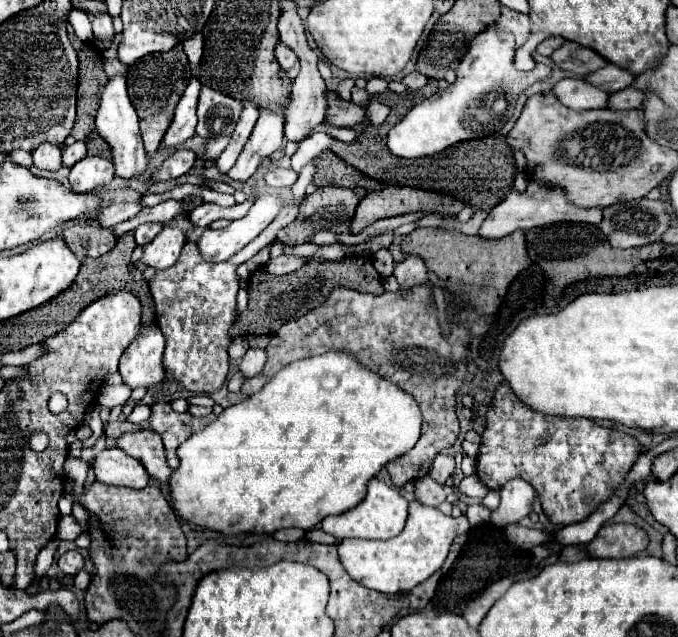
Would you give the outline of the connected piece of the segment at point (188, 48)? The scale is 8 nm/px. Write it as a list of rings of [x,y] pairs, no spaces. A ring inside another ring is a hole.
[[[200,32],[195,34],[195,36],[191,36],[189,40],[183,42],[183,50],[185,50],[185,54],[187,54],[187,58],[189,58],[191,64],[199,64],[199,62],[201,62],[204,46],[204,36]]]

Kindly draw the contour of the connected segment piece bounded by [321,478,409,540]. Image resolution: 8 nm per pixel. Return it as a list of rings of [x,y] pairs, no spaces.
[[[373,478],[369,484],[367,484],[367,496],[363,498],[363,502],[343,514],[337,514],[337,516],[327,516],[323,522],[321,522],[321,528],[335,536],[337,540],[343,540],[343,538],[379,538],[379,540],[387,540],[387,538],[395,538],[403,528],[405,528],[405,522],[407,522],[407,516],[409,516],[409,502],[397,492],[397,488],[393,486],[387,486],[385,482]]]

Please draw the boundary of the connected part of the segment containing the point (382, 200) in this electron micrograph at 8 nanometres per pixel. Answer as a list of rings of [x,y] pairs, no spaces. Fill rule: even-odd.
[[[387,186],[383,190],[375,190],[369,192],[357,206],[357,212],[353,216],[351,222],[351,232],[359,234],[363,228],[367,228],[369,224],[381,220],[381,218],[391,218],[391,216],[401,216],[401,214],[409,214],[409,212],[419,212],[419,210],[429,210],[429,212],[439,212],[443,216],[455,216],[459,214],[463,208],[463,202],[459,202],[453,196],[443,196],[431,190],[421,190],[421,188],[407,188],[407,186]]]

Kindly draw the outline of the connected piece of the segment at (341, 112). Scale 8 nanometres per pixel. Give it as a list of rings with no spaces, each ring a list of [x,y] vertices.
[[[327,92],[327,102],[329,102],[329,110],[327,110],[327,122],[339,128],[355,128],[361,126],[367,118],[365,110],[353,102],[345,102],[337,96],[337,92]]]

